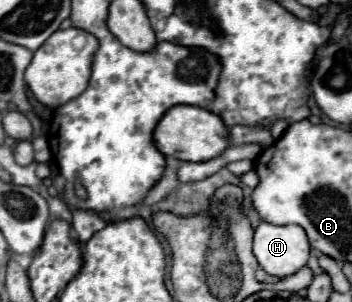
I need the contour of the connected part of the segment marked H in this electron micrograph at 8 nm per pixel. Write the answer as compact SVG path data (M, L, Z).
M262 221L254 233L254 255L274 277L290 277L308 263L310 243L300 225L272 225Z

